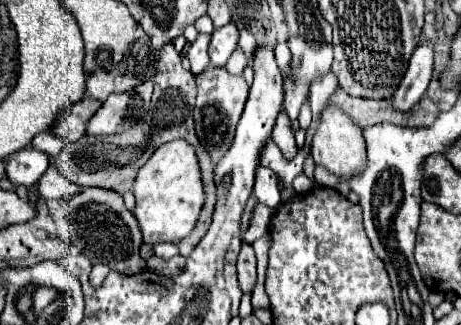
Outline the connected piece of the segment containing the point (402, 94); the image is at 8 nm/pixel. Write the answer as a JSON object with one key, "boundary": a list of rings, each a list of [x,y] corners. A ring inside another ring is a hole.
{"boundary":[[[421,43],[409,61],[401,85],[391,97],[393,109],[407,113],[411,107],[415,107],[415,103],[419,103],[419,99],[427,91],[427,85],[431,81],[431,71],[433,71],[433,47],[431,43]]]}

